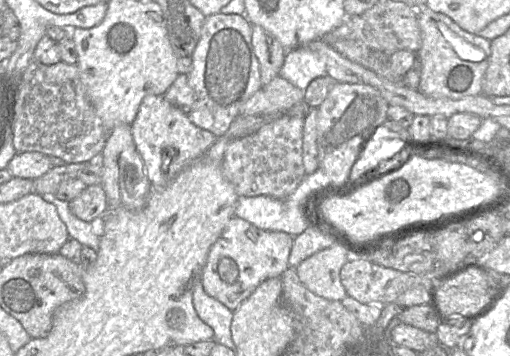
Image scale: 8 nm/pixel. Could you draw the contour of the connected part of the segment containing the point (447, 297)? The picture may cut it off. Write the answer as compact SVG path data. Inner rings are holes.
M468 268L438 284L436 304L442 317L452 313L472 314L489 299L486 277L477 269Z

